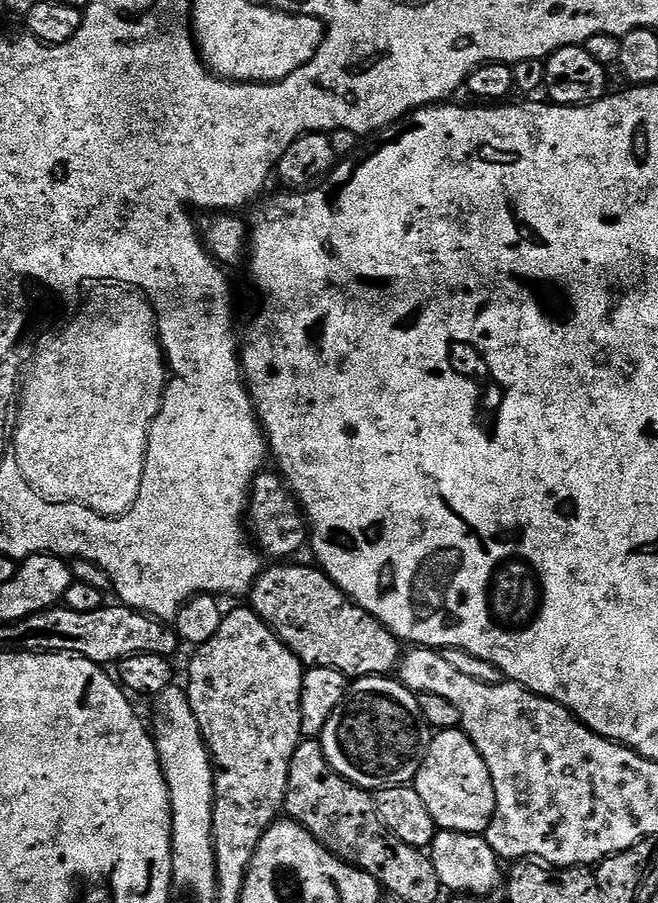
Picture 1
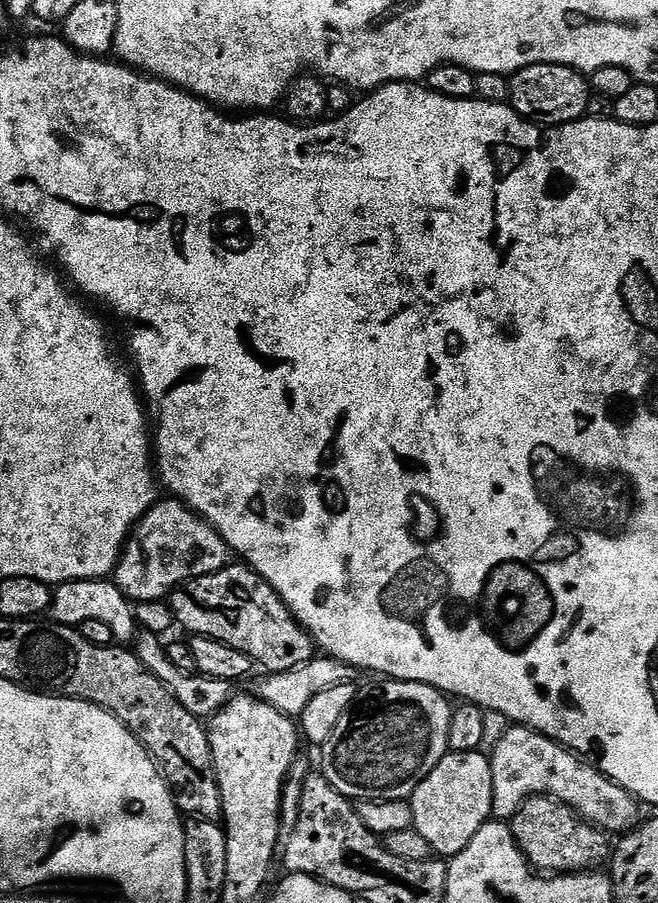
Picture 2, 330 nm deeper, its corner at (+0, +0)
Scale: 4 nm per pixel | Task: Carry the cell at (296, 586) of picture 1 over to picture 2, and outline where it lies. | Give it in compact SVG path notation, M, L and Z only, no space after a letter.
M232 562L212 574L185 580L170 593L172 615L188 634L210 636L247 652L250 659L271 674L305 664L314 656L314 641L308 630L297 622L284 599L249 568L247 563Z

